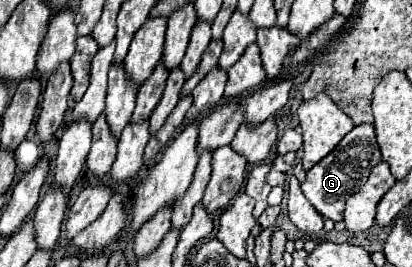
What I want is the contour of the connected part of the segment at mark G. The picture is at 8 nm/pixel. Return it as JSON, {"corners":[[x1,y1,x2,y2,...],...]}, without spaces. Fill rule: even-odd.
{"corners":[[362,123,356,125,340,143,338,147,324,157,320,163,316,163,308,173,306,173,306,181,300,185,302,193,306,195,306,199,312,203,312,207,324,217,324,219,332,219,332,221,342,221,342,213,344,213,344,203,346,199,358,191,372,167,382,161,380,157,380,149,376,143,376,133,374,127,370,123]]}

